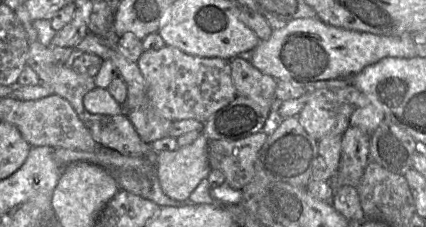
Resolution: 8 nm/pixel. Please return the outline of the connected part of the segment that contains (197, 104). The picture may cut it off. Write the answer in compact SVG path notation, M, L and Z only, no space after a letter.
M165 45L159 50L144 51L137 65L156 111L172 122L196 120L204 123L237 96L231 79L230 61L193 56Z

